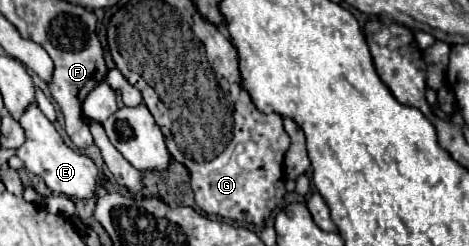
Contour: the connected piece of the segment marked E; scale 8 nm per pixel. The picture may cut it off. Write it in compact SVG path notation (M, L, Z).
M29 106L29 110L21 116L19 124L27 134L27 142L17 150L17 156L25 162L25 168L41 176L55 194L65 194L73 200L93 200L99 184L97 164L89 156L65 146L57 128L43 116L43 112L37 106Z

